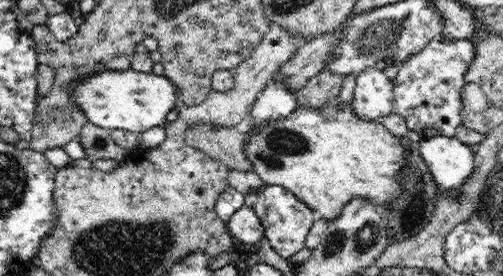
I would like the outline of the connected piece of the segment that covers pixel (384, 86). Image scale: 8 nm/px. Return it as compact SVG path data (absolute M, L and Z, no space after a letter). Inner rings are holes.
M366 69L366 72L356 77L350 108L360 121L380 121L393 113L394 99L393 81L376 69Z

